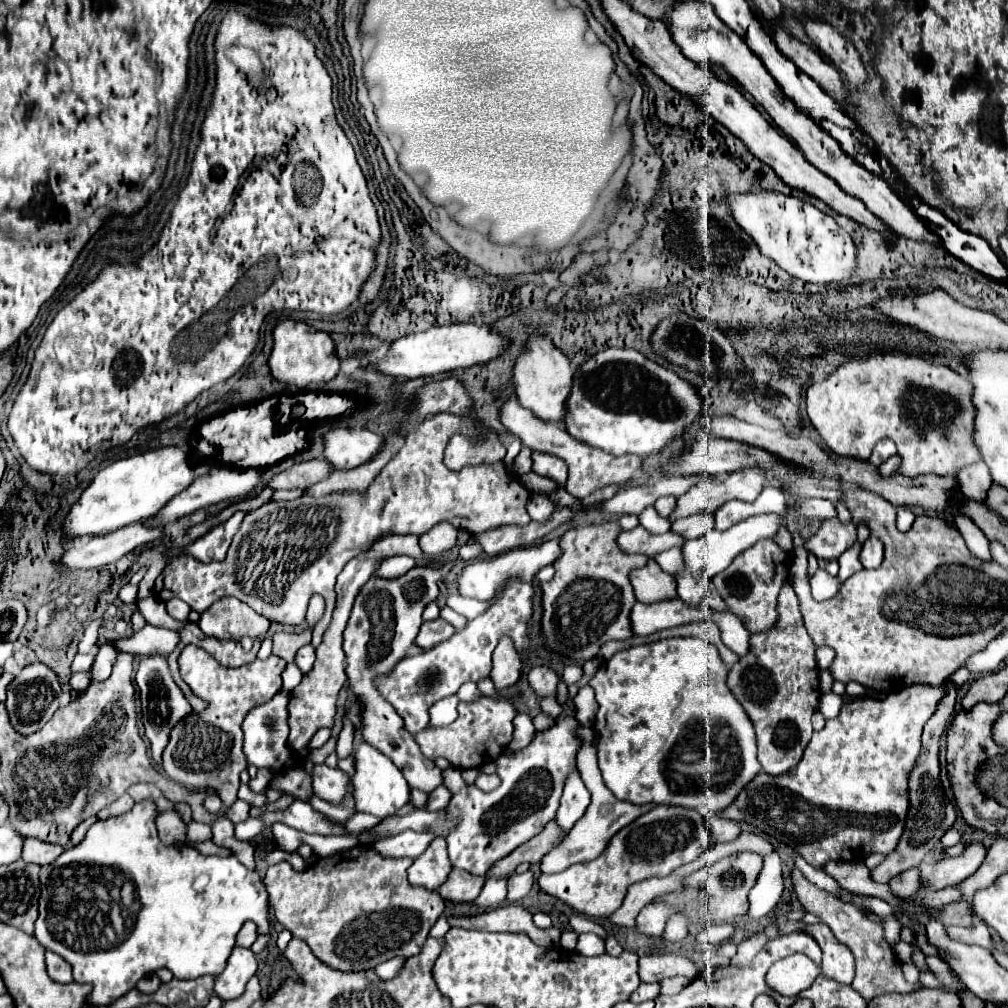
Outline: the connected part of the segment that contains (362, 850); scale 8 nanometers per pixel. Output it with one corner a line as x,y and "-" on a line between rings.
358,845
354,849
318,859
304,873
296,873
288,863
276,863
268,869
264,885
278,923
288,929
292,937
304,939
320,961
340,971
366,971
398,955
416,955
422,949
430,927
444,911
444,901
436,891
410,885
406,873
412,863
414,859
410,857
382,857
380,853
374,853
372,847
366,849
366,845

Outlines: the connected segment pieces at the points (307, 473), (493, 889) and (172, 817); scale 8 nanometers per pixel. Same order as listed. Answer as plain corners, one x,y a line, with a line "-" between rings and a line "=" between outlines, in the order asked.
324,459
294,463
286,471
276,473
266,483
266,487
270,487
270,489
304,489
304,487
310,487
310,485
318,483
320,479
324,479
330,473
330,469
332,469
332,465
=
490,877
476,903
482,907
496,907
506,901
506,893
508,893
508,877
=
168,809
158,817
158,835
164,845
184,845
186,823
176,809

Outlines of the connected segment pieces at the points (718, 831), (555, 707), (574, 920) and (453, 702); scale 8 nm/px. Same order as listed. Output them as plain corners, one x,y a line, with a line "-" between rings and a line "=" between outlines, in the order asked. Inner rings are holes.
724,817
722,821
706,821
706,825
716,841
734,841
740,835
740,825
=
546,697
546,699
542,699
542,705
540,705
540,707
542,707
542,713
546,713
546,715
548,715
548,717
552,717
552,719
554,719
554,717
558,717
558,715
560,715
560,711
562,711
554,697
=
574,913
574,915
568,917
568,925
570,925
574,931
578,931
578,933
582,933
582,931
592,931
592,933
596,933
596,935
600,935
600,937
606,935
606,929
604,929
602,925
594,923
592,919
588,919
588,917
584,917
584,915
578,915
578,913
=
456,695
436,701
430,707
430,723
428,723
428,727
436,729
436,727
444,727
444,725
450,725
452,721
456,721
456,717
458,717
458,711
456,711
458,703
460,703
460,699

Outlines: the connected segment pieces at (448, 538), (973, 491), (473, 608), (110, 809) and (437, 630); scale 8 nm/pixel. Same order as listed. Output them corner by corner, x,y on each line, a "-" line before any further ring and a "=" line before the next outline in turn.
448,521
438,523
434,529
430,529
420,537
420,547
428,555
436,555
444,549
450,549
454,547
454,543
456,543
456,529
=
984,461
964,467
956,477
958,477
958,485
960,485
964,497
974,497
976,501
986,499
986,493
992,485
992,477
990,477
990,471
986,469
=
452,595
452,597
448,599
448,605
450,605
454,611
458,611
460,615
464,615
466,619
474,619
474,617
478,617
480,613
486,611
486,607
490,605
490,601
482,603
482,601
476,601
476,599
466,599
466,597
462,597
462,595
=
124,795
120,797
118,801
114,801
112,805
108,805
106,809
102,809
98,813
98,819
106,819
106,817
112,817
112,815
120,815
120,813
126,813
130,807
134,807
134,799
130,795
=
438,617
436,621
424,621
422,629
416,637
416,647
422,651
432,649
434,645
450,639
454,633
456,633
456,627
450,625
448,621
444,621
442,617

